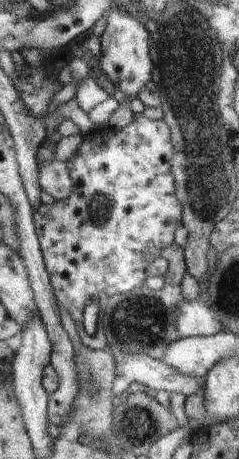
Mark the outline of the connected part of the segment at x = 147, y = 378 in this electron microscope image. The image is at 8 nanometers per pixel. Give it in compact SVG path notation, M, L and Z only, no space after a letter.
M139 355L124 359L118 364L119 380L115 382L115 394L123 394L131 384L143 382L157 391L181 392L186 396L197 394L203 388L204 379L180 373L165 359L154 359L149 355Z

